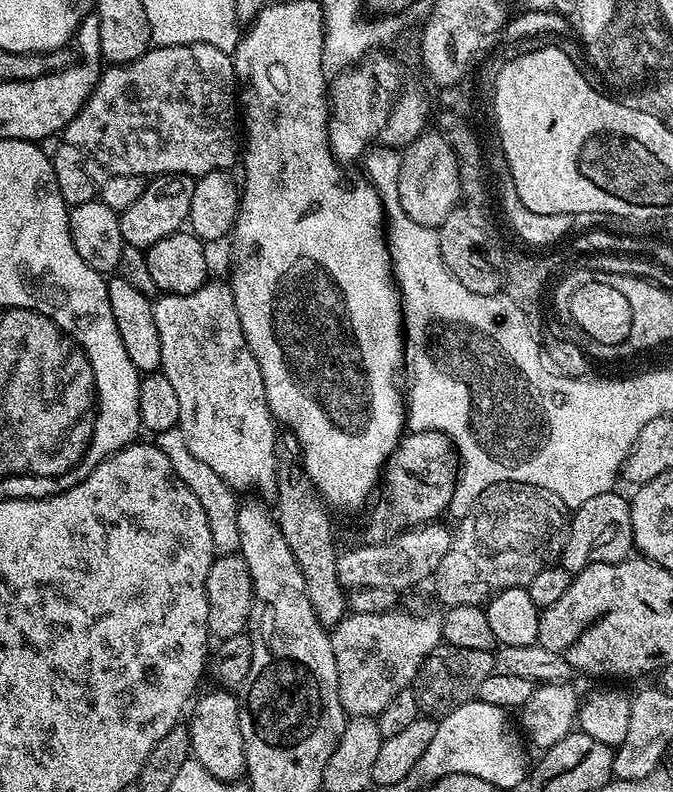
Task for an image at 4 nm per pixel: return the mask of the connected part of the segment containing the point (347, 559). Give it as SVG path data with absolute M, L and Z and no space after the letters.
M429 522L423 526L405 528L379 542L361 543L361 548L341 551L336 557L338 582L341 588L351 590L362 586L386 586L397 594L403 588L412 588L423 580L431 581L436 575L438 562L442 562L446 550L450 550L454 532L444 522Z

